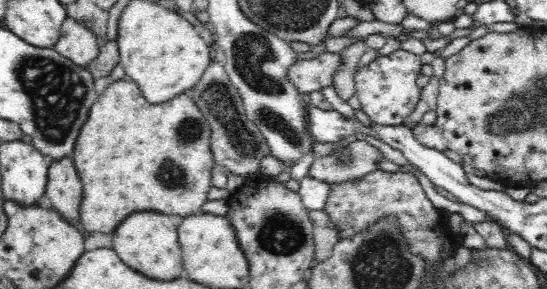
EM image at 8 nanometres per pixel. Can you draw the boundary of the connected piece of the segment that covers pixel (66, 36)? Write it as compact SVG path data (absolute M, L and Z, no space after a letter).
M68 16L60 31L61 36L54 46L59 54L82 67L97 58L101 41L89 27Z

